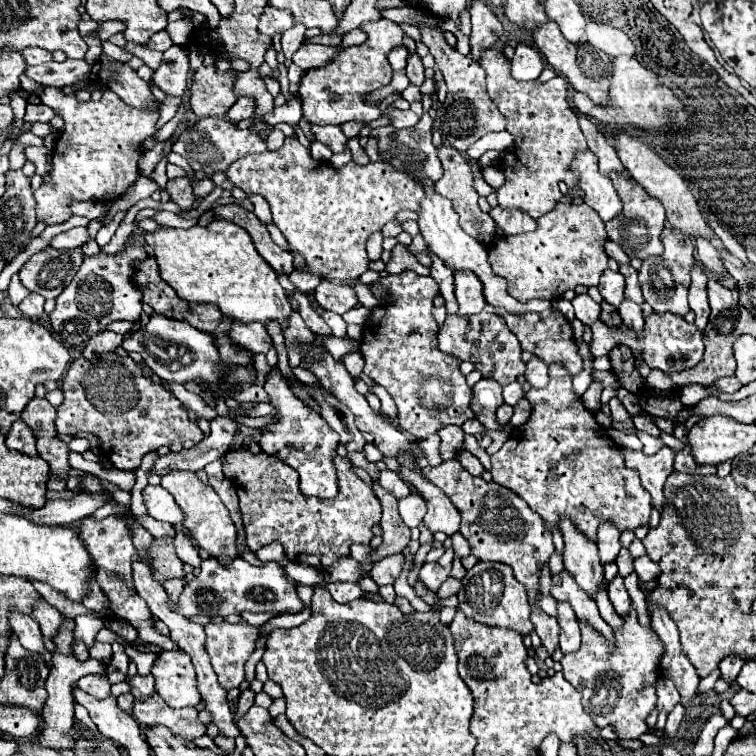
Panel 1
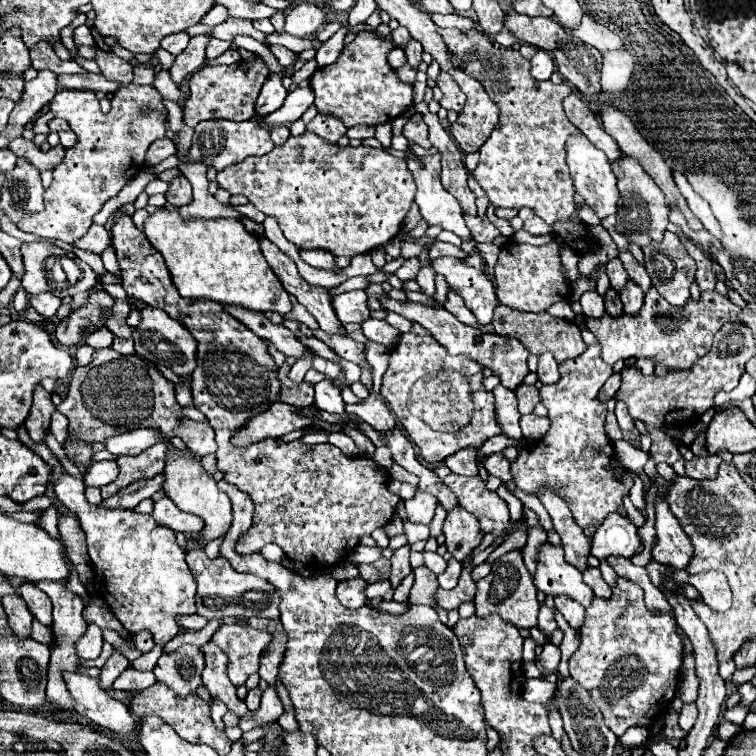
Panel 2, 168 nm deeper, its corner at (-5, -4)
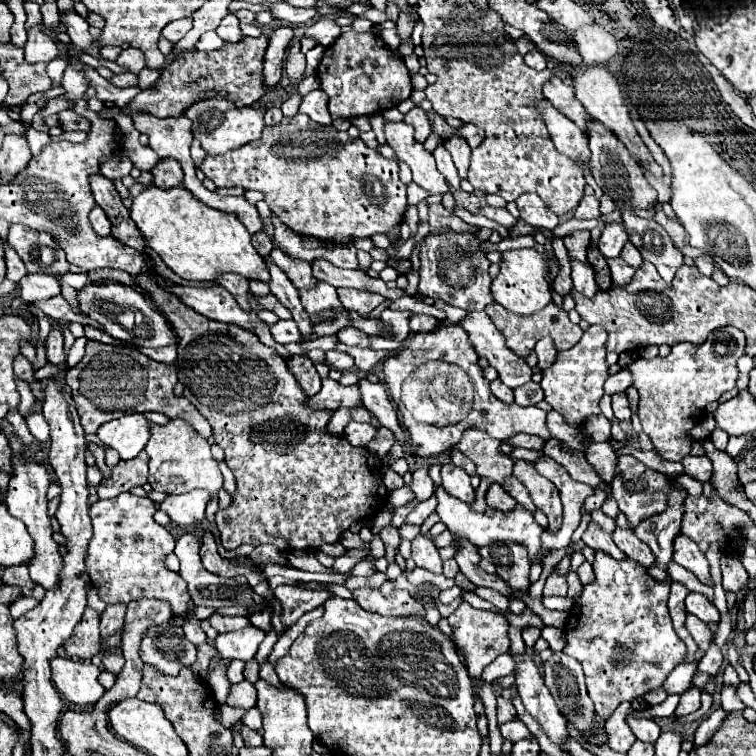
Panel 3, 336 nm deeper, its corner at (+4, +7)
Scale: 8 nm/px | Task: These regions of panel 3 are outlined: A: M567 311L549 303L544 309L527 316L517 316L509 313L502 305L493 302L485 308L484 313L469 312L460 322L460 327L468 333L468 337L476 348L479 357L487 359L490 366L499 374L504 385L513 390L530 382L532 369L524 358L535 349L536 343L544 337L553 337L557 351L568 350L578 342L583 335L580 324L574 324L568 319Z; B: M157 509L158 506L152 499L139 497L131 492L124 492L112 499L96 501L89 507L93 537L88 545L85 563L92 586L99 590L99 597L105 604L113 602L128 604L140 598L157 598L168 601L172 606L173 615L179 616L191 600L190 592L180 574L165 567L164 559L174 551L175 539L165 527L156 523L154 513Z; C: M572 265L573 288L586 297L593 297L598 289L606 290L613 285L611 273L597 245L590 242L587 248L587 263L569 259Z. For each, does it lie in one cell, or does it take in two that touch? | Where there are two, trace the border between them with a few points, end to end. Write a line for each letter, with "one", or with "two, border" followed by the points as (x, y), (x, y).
A: two, border (485, 313), (491, 323), (503, 335), (506, 344), (523, 358)
B: one
C: two, border (587, 261), (593, 271), (595, 283), (599, 288)

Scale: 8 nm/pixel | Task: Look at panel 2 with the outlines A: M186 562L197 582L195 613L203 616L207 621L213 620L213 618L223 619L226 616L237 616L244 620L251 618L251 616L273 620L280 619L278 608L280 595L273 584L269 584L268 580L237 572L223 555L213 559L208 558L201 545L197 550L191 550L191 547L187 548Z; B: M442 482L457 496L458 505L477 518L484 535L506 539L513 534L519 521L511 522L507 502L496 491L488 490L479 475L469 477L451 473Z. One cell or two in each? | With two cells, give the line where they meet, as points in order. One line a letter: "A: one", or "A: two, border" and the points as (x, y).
A: one
B: one

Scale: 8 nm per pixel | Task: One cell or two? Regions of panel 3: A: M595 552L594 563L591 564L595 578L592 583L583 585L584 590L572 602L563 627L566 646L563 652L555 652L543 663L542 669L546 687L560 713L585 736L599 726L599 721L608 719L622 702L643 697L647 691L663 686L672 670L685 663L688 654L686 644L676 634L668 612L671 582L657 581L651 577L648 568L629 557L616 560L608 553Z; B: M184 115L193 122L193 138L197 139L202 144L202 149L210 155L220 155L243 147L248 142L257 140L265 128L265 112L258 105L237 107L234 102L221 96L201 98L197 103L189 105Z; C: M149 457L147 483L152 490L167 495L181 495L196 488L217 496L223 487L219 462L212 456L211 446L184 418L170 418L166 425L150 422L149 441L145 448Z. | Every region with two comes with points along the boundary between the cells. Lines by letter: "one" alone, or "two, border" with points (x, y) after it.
A: two, border (562, 652), (573, 657), (582, 667), (586, 692), (593, 704), (598, 721)
B: one
C: one

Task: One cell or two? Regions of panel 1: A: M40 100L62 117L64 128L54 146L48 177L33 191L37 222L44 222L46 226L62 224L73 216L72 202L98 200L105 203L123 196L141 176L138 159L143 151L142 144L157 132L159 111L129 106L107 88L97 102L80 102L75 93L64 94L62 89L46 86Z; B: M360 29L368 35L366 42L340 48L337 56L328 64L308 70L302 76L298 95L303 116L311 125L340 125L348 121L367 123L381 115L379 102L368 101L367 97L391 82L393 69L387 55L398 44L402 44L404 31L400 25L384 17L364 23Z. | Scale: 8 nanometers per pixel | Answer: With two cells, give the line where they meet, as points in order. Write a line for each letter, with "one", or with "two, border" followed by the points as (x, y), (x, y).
A: one
B: one

